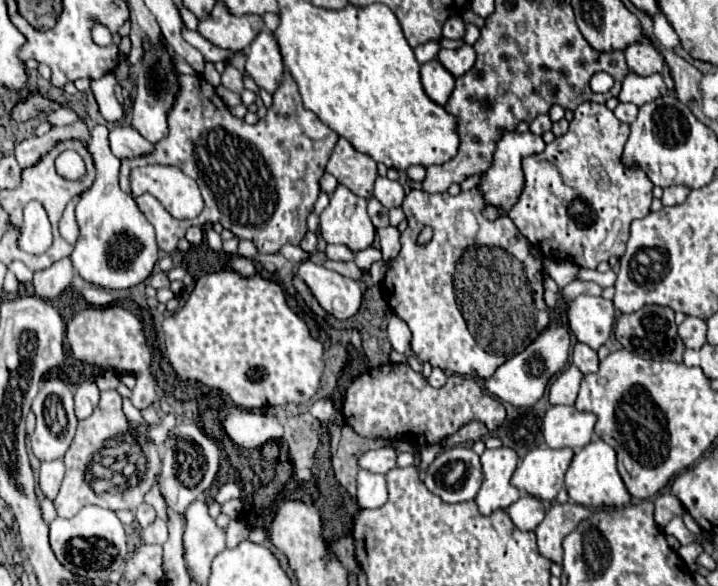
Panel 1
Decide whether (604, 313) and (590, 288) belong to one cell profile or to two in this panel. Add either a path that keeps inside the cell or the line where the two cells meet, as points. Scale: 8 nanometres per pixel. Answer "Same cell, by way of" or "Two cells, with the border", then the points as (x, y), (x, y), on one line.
Two cells, with the border (564, 310), (567, 309), (567, 305), (570, 305), (570, 302), (574, 300), (576, 296), (601, 296)

